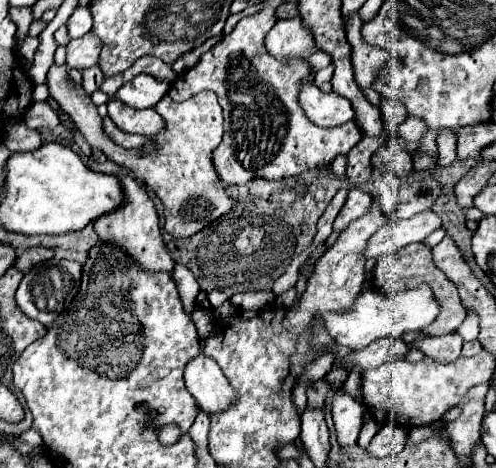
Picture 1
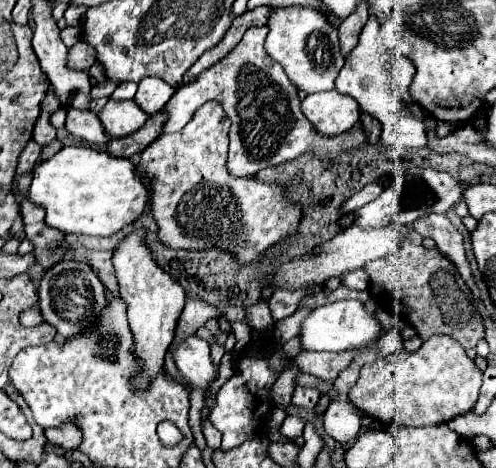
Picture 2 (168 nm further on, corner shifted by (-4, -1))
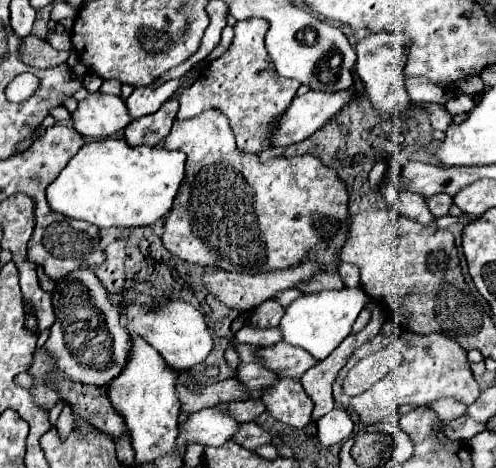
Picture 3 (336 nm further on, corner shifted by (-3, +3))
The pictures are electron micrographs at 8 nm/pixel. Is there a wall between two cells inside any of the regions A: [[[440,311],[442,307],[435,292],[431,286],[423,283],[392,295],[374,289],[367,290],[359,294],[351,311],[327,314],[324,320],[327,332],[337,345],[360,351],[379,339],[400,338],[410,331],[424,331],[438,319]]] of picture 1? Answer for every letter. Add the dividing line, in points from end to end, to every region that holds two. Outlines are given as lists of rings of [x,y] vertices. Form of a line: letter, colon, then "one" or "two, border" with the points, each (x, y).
A: one

